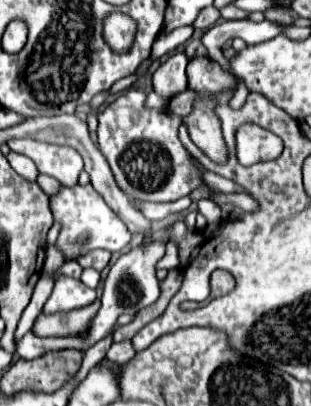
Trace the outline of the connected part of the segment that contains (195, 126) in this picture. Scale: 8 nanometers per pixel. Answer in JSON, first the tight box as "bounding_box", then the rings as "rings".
{"bounding_box":[184,102,226,162],"rings":[[[198,102],[190,116],[184,118],[190,138],[202,152],[206,152],[214,162],[226,160],[226,144],[220,130],[220,120],[216,118],[210,102]]]}

